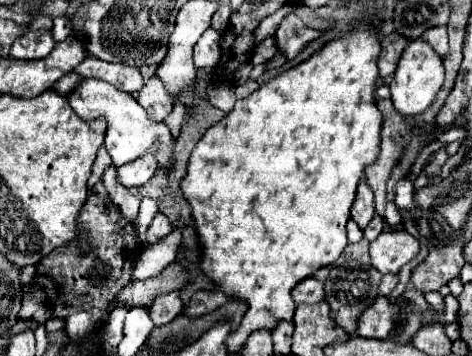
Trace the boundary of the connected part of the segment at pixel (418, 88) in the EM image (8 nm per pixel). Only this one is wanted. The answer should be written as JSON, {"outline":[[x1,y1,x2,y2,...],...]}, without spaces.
{"outline":[[424,39,410,41,410,45,404,49,404,53,398,61,398,69,390,83,392,103,394,103,396,111,402,115,420,115,422,111,426,111,426,107,432,105,438,91,442,89,442,83,444,83,442,59,434,53,434,49,430,45,426,45]]}

